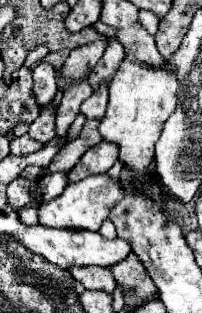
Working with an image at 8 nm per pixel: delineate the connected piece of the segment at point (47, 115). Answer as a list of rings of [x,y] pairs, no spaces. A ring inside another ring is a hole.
[[[42,107],[40,111],[40,117],[30,125],[30,131],[28,135],[36,141],[42,141],[42,143],[48,143],[56,137],[56,131],[54,131],[54,113],[50,111],[50,107]]]

